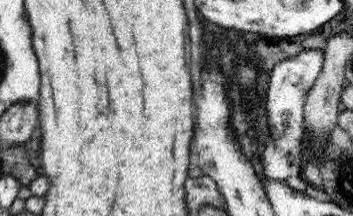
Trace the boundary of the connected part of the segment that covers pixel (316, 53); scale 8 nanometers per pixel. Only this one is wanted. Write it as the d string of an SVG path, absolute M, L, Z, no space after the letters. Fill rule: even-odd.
M305 49L295 58L289 60L281 60L275 64L271 75L268 78L268 92L266 94L267 122L271 137L265 145L263 152L263 160L261 162L261 175L266 176L268 180L283 180L293 190L301 192L308 197L315 198L319 194L319 188L311 186L305 182L305 178L299 172L299 156L303 150L303 135L305 135L305 100L309 90L315 85L317 78L321 75L321 70L324 63L323 49Z

